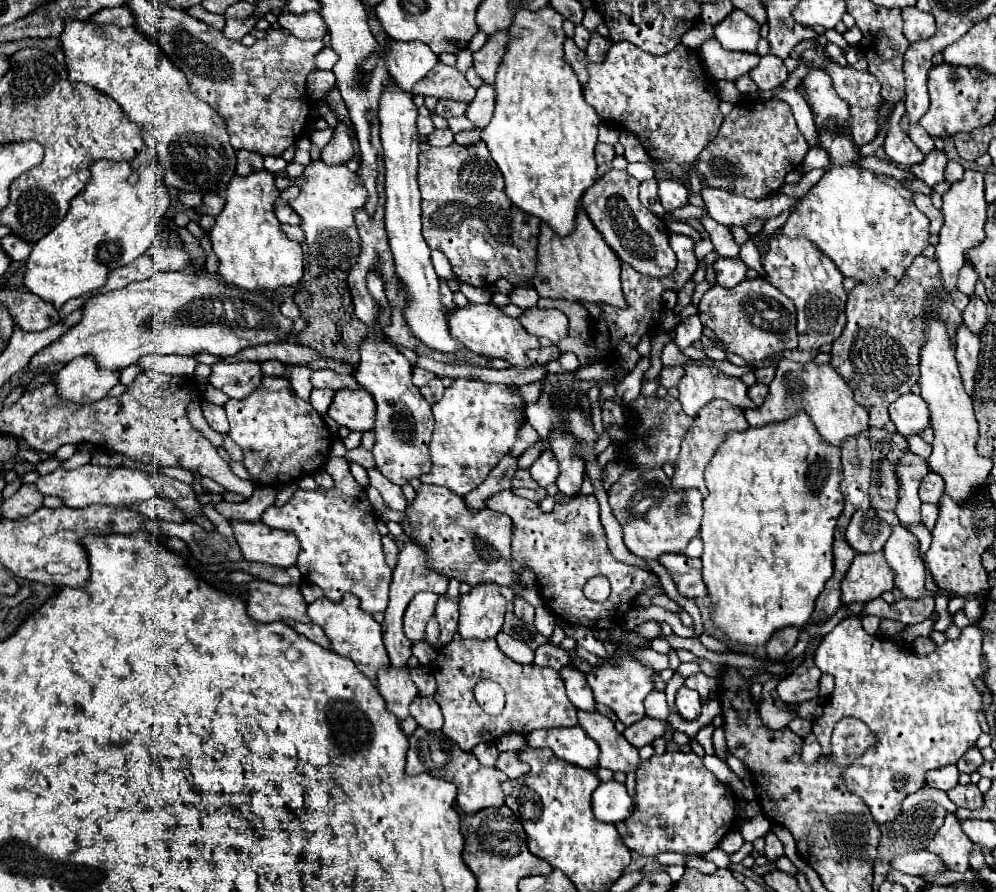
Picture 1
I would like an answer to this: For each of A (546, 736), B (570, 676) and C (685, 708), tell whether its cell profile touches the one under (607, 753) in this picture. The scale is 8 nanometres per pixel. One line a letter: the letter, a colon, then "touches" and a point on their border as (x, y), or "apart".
A: touches (593, 740)
B: touches (585, 710)
C: apart

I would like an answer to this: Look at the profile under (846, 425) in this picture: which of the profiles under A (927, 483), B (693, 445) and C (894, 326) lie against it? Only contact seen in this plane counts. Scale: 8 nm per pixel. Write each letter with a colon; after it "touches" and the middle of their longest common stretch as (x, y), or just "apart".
A: apart
B: touches (745, 418)
C: touches (852, 392)

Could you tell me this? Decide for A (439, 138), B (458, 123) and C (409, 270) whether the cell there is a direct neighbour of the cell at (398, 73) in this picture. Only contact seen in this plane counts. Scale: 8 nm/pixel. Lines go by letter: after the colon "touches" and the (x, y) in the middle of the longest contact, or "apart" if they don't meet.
A: apart
B: apart
C: touches (399, 86)

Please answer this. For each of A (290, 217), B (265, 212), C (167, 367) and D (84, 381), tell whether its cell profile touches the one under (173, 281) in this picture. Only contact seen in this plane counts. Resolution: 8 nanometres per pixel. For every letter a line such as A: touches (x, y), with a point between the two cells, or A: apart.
A: apart
B: touches (238, 286)
C: touches (163, 355)
D: touches (94, 361)

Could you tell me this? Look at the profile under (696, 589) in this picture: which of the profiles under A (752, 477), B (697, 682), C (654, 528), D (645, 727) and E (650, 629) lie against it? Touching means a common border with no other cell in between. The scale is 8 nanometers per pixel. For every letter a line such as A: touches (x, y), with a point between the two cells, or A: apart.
A: touches (702, 577)
B: apart
C: touches (670, 552)
D: apart
E: apart

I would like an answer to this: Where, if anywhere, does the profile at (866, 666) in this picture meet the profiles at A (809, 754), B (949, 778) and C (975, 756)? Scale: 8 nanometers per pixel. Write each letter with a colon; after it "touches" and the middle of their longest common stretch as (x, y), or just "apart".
A: touches (817, 740)
B: touches (936, 768)
C: touches (963, 753)

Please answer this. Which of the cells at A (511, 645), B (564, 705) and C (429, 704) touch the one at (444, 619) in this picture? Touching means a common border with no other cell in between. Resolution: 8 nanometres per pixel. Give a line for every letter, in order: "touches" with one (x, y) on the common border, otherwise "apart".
A: apart
B: touches (446, 644)
C: apart

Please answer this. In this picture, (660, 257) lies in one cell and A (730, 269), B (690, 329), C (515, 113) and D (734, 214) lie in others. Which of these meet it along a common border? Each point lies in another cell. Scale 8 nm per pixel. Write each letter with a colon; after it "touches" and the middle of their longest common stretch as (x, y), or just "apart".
A: apart
B: apart
C: touches (586, 190)
D: apart

